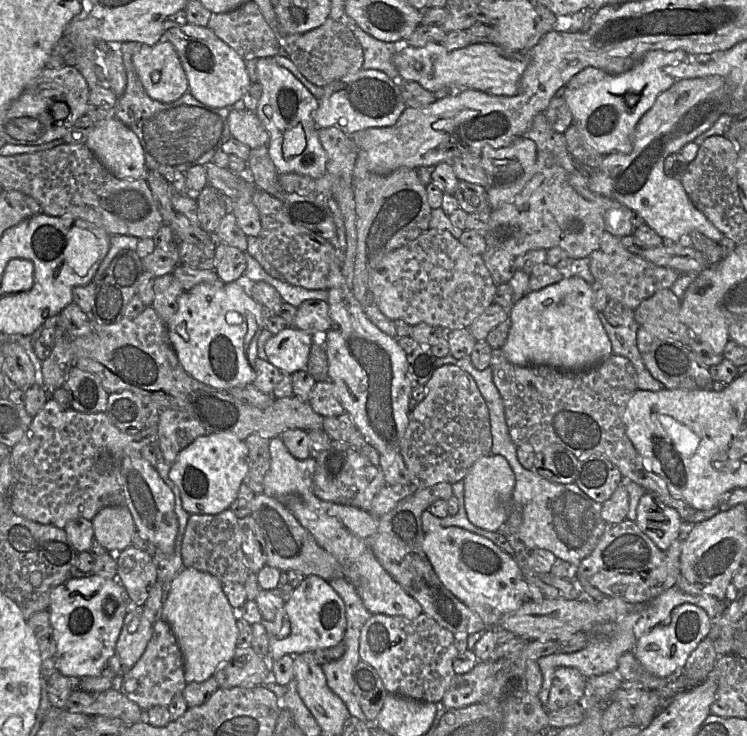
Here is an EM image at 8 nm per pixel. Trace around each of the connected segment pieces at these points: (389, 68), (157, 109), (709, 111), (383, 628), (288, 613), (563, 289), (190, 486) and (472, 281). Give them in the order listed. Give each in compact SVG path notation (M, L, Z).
M352 24L352 32L363 49L364 61L362 69L380 71L395 81L400 80L393 58L405 43L389 43L380 41L354 24Z
M136 42L108 43L111 49L120 50L127 75L127 84L124 94L110 116L113 116L129 127L139 138L145 155L147 169L157 170L171 184L175 172L185 173L193 166L212 162L215 153L221 150L221 146L233 138L228 125L228 116L234 108L243 108L242 105L234 105L224 108L211 108L196 100L189 92L180 99L171 103L162 103L148 96L133 65L133 54L139 45Z
M720 76L677 80L669 89L657 96L654 104L637 124L631 151L605 155L601 165L590 172L589 189L636 212L642 217L645 224L665 241L686 242L691 231L698 231L716 243L721 242L725 237L724 234L694 205L683 187L682 180L666 175L664 161L670 154L678 152L688 163L693 161L699 150L699 144L694 140L708 130L725 112L726 99L725 83Z
M425 614L415 619L371 615L360 633L359 656L375 669L390 694L440 702L456 675L453 669L460 652L452 632Z
M306 576L296 587L290 599L278 611L273 622L268 624L269 664L284 655L332 648L344 639L346 611L343 600L328 581L318 576Z
M565 275L559 282L539 291L529 291L510 311L511 327L504 346L506 358L515 365L546 365L564 371L592 368L613 354L612 344L593 306L590 284L577 276Z
M207 433L182 449L169 470L169 479L180 492L183 509L190 515L216 515L230 508L244 483L249 467L249 451L245 441L227 433Z
M428 229L417 239L389 253L369 271L369 287L374 302L389 319L403 320L410 326L427 324L448 331L468 328L491 304L497 284L493 281L482 255L469 252L450 232Z

